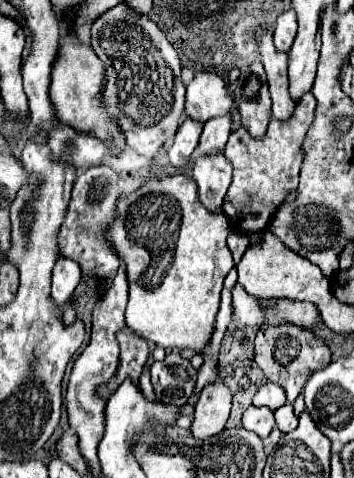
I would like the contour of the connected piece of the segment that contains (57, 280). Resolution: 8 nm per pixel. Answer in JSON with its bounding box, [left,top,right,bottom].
[51,257,81,309]

